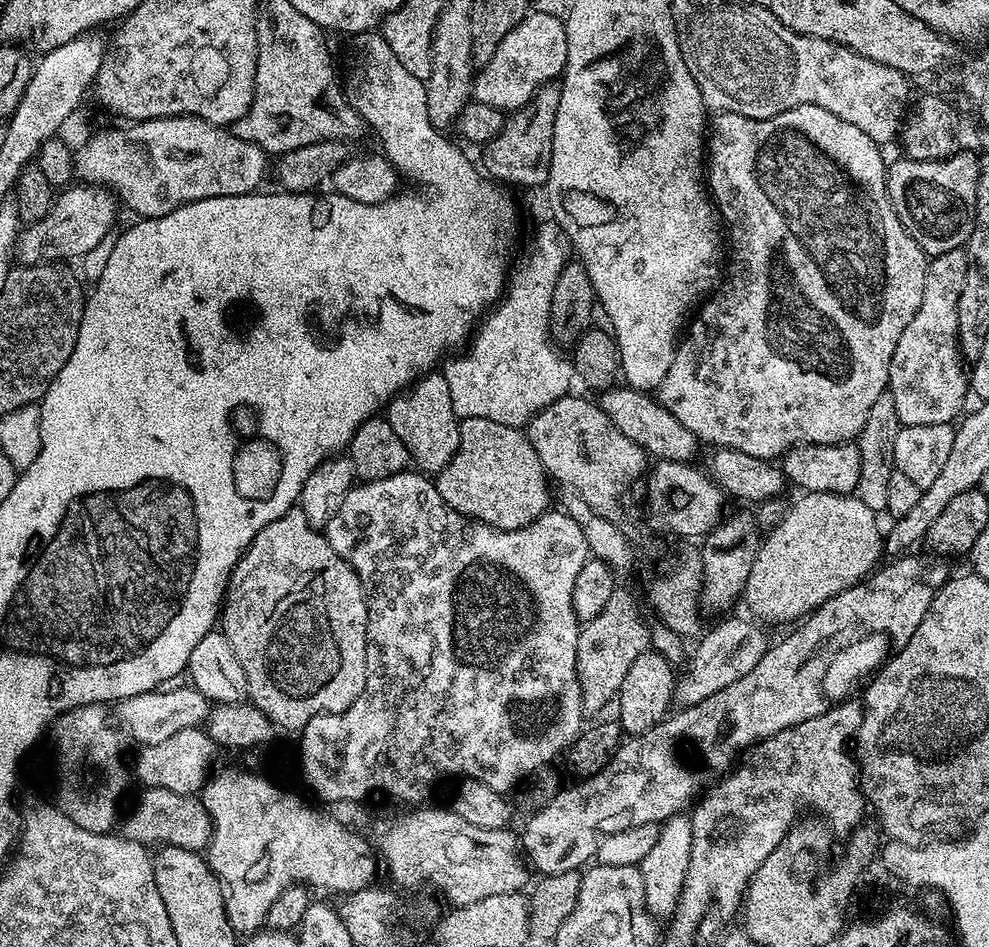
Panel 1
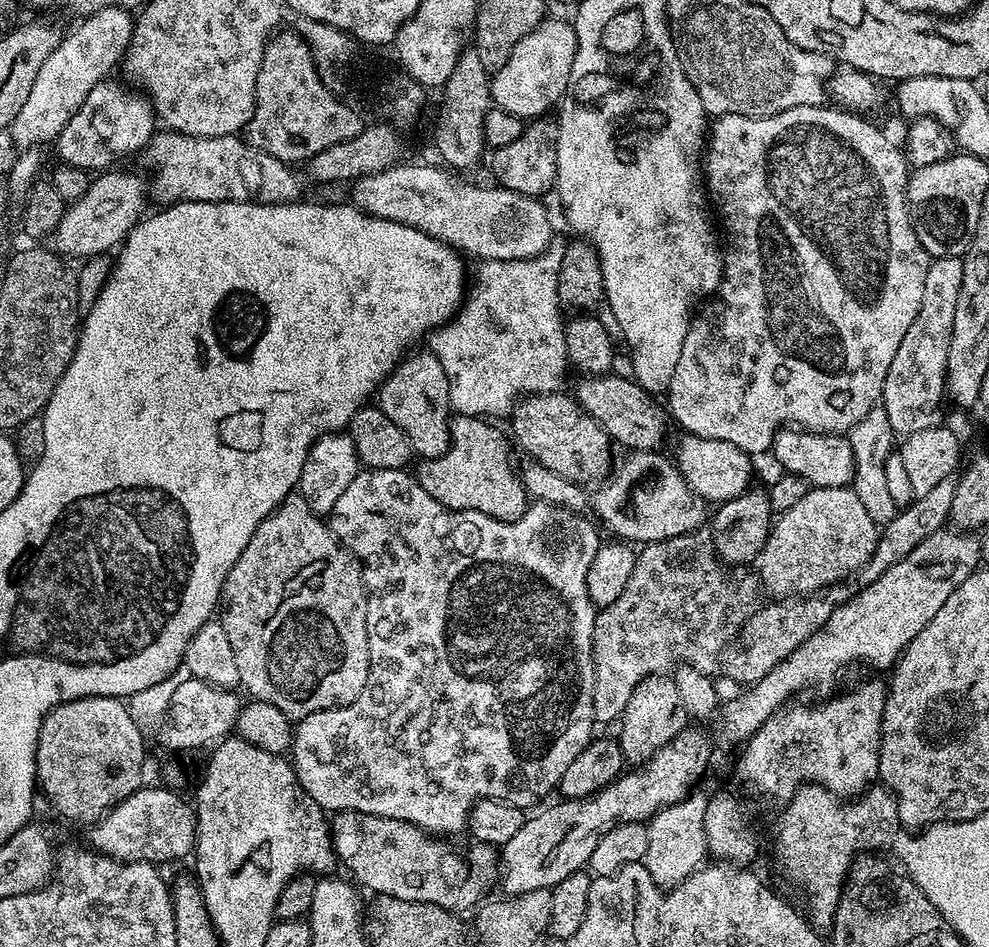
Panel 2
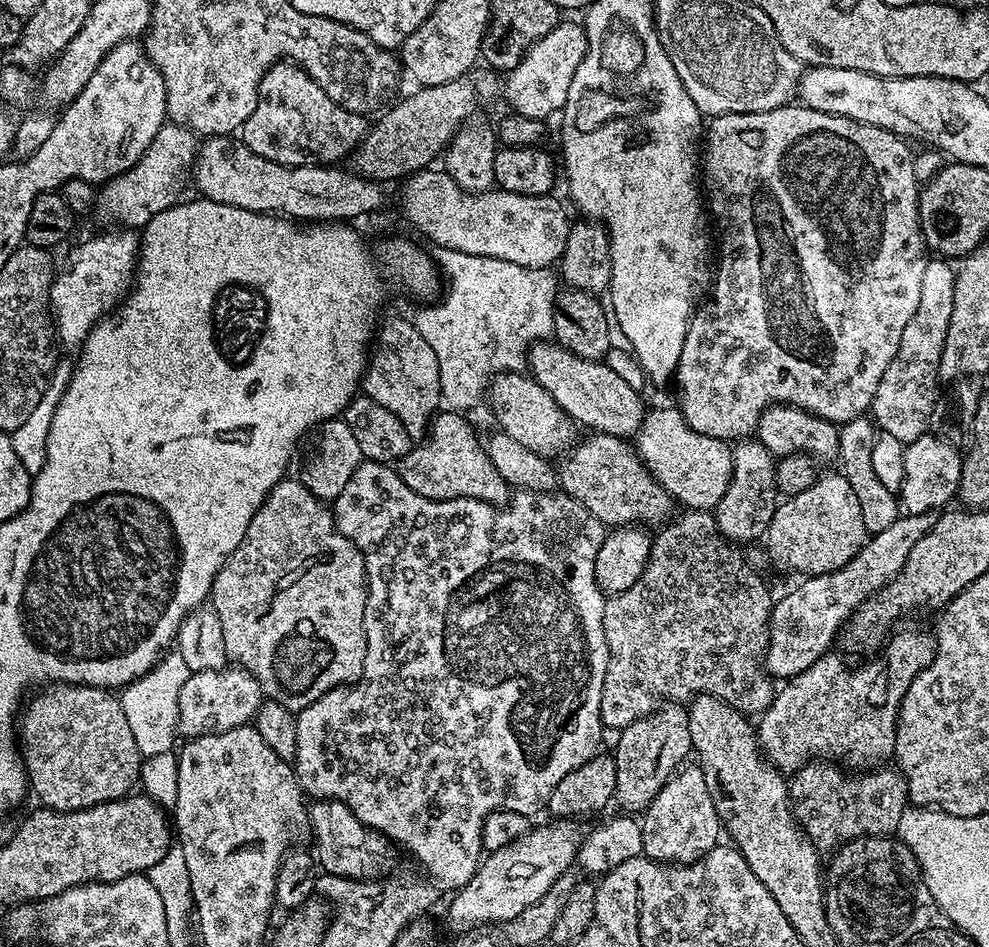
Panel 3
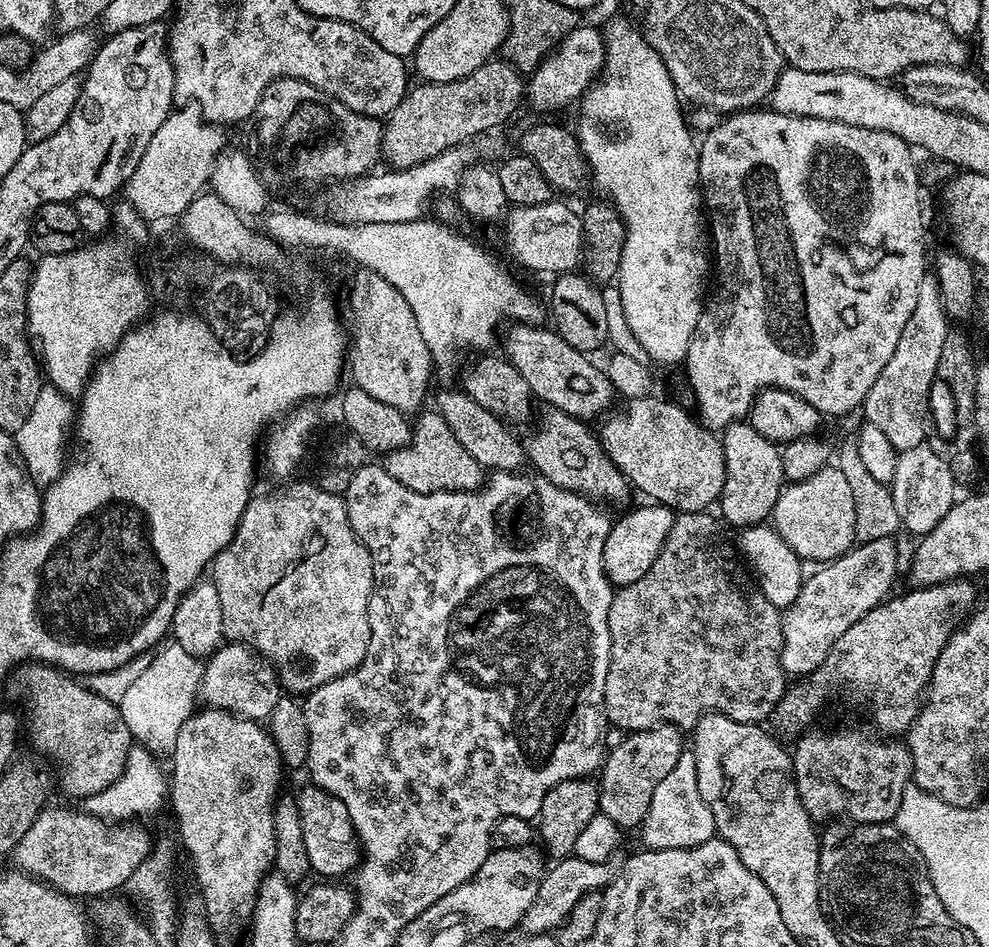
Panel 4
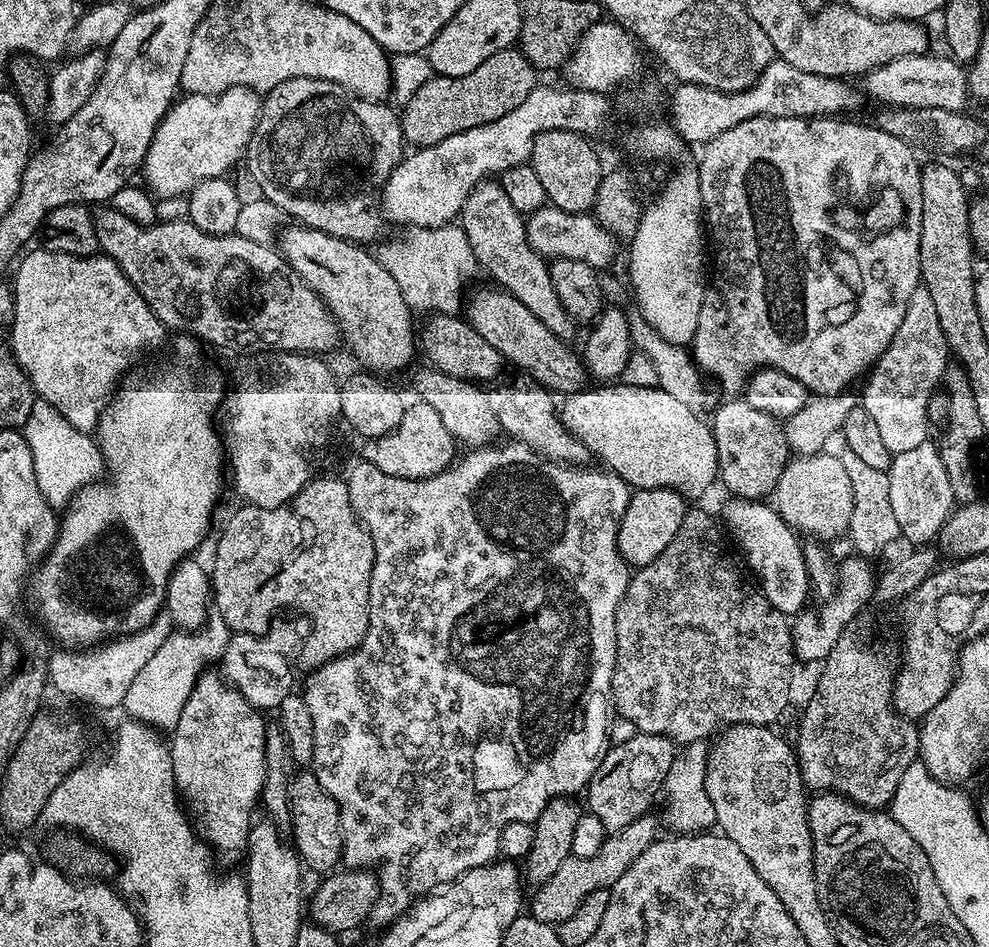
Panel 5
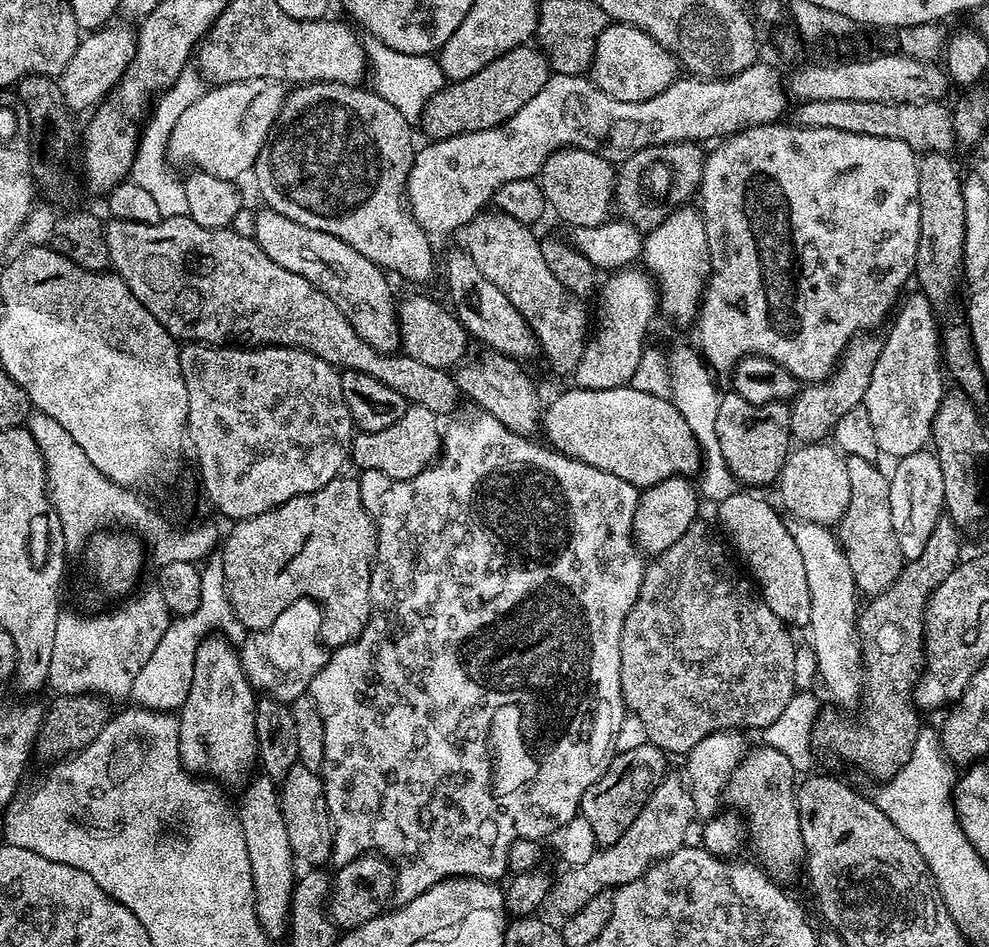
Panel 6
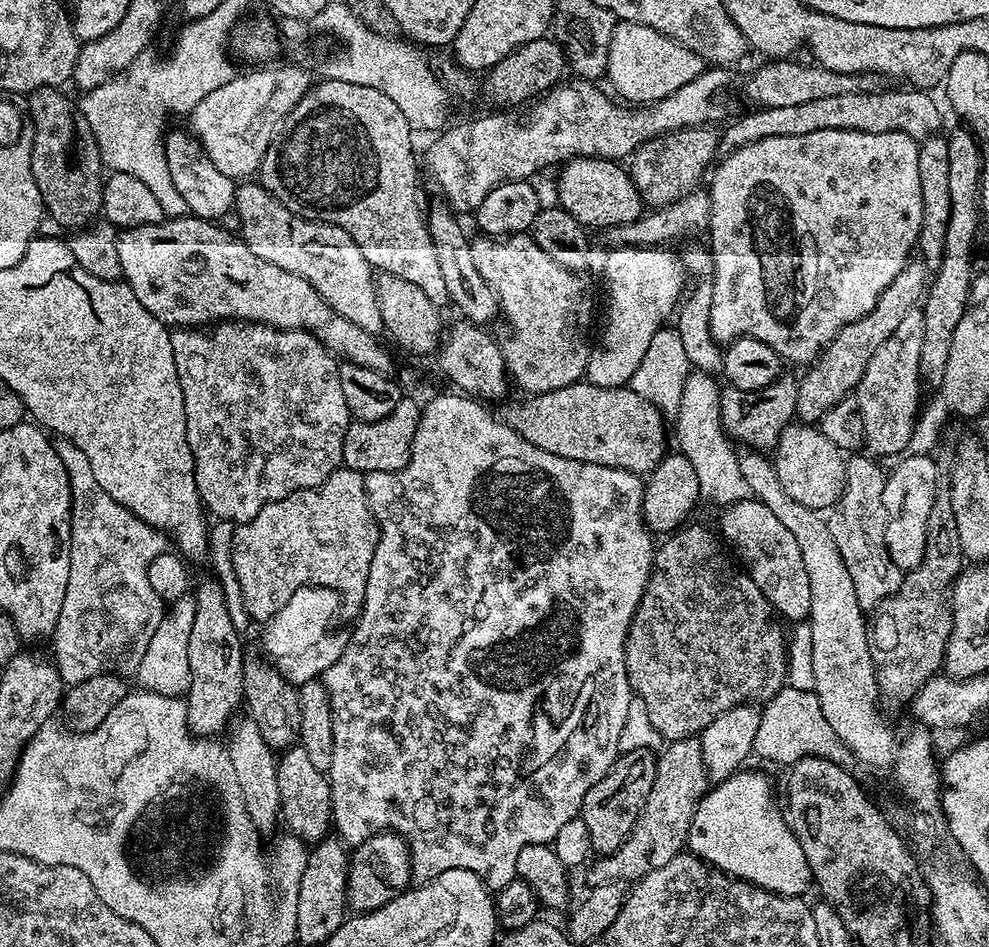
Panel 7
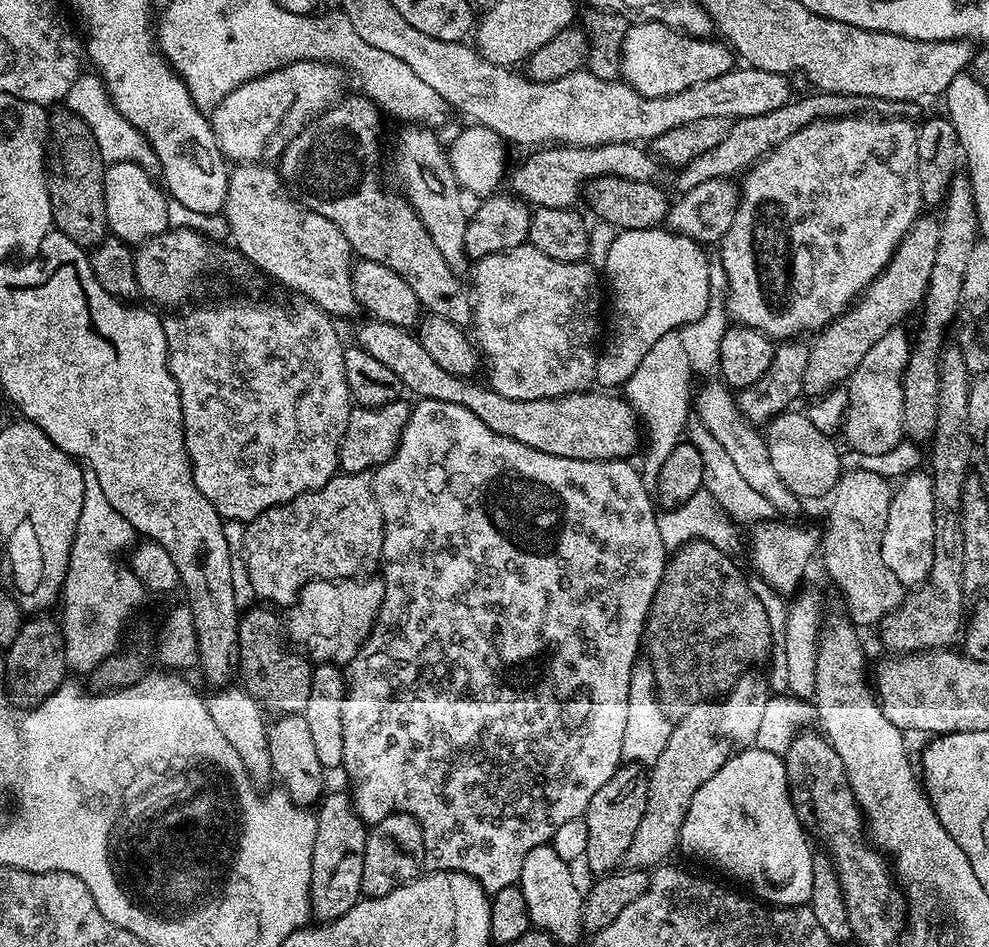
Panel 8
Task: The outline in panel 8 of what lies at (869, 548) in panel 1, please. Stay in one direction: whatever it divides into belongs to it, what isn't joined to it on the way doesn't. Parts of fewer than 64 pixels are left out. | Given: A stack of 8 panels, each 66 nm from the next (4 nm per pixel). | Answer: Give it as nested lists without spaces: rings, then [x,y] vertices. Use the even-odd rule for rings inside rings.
[[[789,410],[773,416],[766,425],[766,439],[770,450],[770,462],[774,462],[774,470],[778,470],[778,478],[786,482],[786,486],[794,495],[824,496],[835,489],[842,475],[842,452],[836,449],[833,437],[829,433],[818,430],[814,422],[803,411]]]

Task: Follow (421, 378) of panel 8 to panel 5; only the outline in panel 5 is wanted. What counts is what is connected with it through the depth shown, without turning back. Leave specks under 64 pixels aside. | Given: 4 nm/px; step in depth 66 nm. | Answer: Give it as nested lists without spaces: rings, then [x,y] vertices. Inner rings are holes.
[[[596,386],[593,392],[576,392],[565,399],[568,400],[565,404],[563,401],[559,409],[560,421],[566,426],[568,433],[578,442],[582,442],[582,446],[586,446],[595,459],[597,456],[611,475],[621,476],[628,483],[629,489],[668,488],[688,502],[706,495],[720,475],[718,446],[712,437],[711,427],[658,386],[612,387],[616,386]]]

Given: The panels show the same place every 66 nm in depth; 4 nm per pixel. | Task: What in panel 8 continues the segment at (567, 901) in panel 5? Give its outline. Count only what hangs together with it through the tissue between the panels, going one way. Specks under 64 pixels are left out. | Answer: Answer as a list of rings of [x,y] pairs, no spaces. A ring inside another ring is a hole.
[[[693,706],[681,715],[684,717],[680,721],[675,721],[666,746],[650,766],[646,810],[642,814],[642,822],[638,822],[638,830],[634,830],[634,842],[630,842],[630,850],[626,850],[624,855],[624,864],[629,869],[655,869],[667,861],[664,859],[672,851],[677,851],[680,831],[686,822],[686,810],[690,810],[690,802],[694,802],[698,786],[702,786],[702,782],[710,779],[728,761],[730,752],[724,749],[725,741],[717,735],[711,723],[708,725],[700,710]]]

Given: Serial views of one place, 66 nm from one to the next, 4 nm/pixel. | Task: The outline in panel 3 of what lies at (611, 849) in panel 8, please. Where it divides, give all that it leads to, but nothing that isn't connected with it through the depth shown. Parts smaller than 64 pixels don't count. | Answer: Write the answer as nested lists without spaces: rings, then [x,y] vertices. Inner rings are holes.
[[[668,702],[657,707],[651,714],[635,720],[630,726],[620,729],[620,741],[614,749],[617,764],[617,788],[615,803],[620,803],[625,813],[643,814],[659,791],[662,790],[670,776],[687,761],[687,756],[693,751],[688,725],[688,709],[683,703]]]

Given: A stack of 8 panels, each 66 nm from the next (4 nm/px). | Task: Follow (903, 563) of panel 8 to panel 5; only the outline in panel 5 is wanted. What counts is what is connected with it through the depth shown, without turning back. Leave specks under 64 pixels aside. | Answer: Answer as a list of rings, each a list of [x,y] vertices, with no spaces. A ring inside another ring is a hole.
[[[925,442],[922,446],[914,446],[914,450],[895,453],[887,474],[890,507],[894,509],[894,518],[898,518],[900,536],[908,539],[912,546],[931,545],[939,537],[956,504],[946,466],[942,466],[939,447],[935,443]]]

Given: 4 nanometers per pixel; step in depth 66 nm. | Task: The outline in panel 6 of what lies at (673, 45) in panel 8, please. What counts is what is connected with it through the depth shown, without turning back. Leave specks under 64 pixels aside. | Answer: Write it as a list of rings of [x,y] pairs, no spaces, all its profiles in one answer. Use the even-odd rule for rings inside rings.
[[[609,22],[596,43],[590,78],[610,98],[618,98],[618,102],[646,102],[654,94],[662,94],[678,78],[676,68],[676,57],[654,42],[650,34],[629,24]]]

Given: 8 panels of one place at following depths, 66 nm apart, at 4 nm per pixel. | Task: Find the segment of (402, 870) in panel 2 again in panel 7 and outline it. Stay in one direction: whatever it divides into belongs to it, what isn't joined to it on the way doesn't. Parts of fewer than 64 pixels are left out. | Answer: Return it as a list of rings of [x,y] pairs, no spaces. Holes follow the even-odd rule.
[[[299,746],[281,751],[276,762],[276,769],[283,827],[285,824],[288,827],[285,829],[304,841],[305,845],[319,844],[329,833],[332,824],[332,799],[327,775],[320,772],[318,766],[312,765],[306,750]]]

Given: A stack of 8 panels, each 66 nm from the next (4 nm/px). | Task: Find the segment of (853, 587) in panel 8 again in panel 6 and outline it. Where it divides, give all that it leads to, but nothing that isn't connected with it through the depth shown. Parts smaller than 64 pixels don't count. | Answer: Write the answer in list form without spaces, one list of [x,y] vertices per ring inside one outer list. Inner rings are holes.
[[[866,458],[846,459],[846,475],[850,478],[850,502],[846,514],[838,525],[838,539],[854,570],[857,593],[871,598],[882,594],[898,578],[906,563],[898,538],[894,534],[894,522],[890,518],[889,477],[873,461]]]

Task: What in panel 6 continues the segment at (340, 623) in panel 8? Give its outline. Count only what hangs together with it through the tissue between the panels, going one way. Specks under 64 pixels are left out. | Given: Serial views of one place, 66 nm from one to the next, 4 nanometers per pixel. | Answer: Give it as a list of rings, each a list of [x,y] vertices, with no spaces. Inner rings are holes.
[[[295,600],[278,614],[278,618],[271,620],[267,628],[247,633],[238,651],[240,665],[253,689],[286,705],[307,693],[314,674],[322,670],[330,655],[329,649],[322,646],[320,618],[320,605],[316,601]]]

